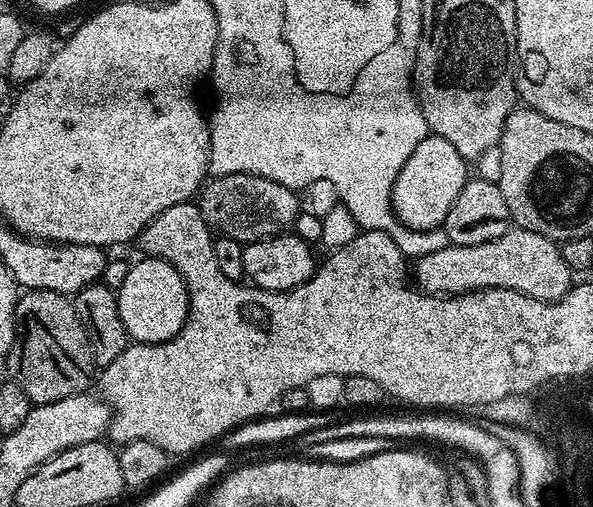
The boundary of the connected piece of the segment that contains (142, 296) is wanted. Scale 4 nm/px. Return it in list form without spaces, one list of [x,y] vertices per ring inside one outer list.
[[[140,257],[126,273],[126,281],[116,291],[118,313],[126,325],[129,340],[137,343],[164,343],[184,327],[188,316],[188,290],[174,265],[159,257]]]

